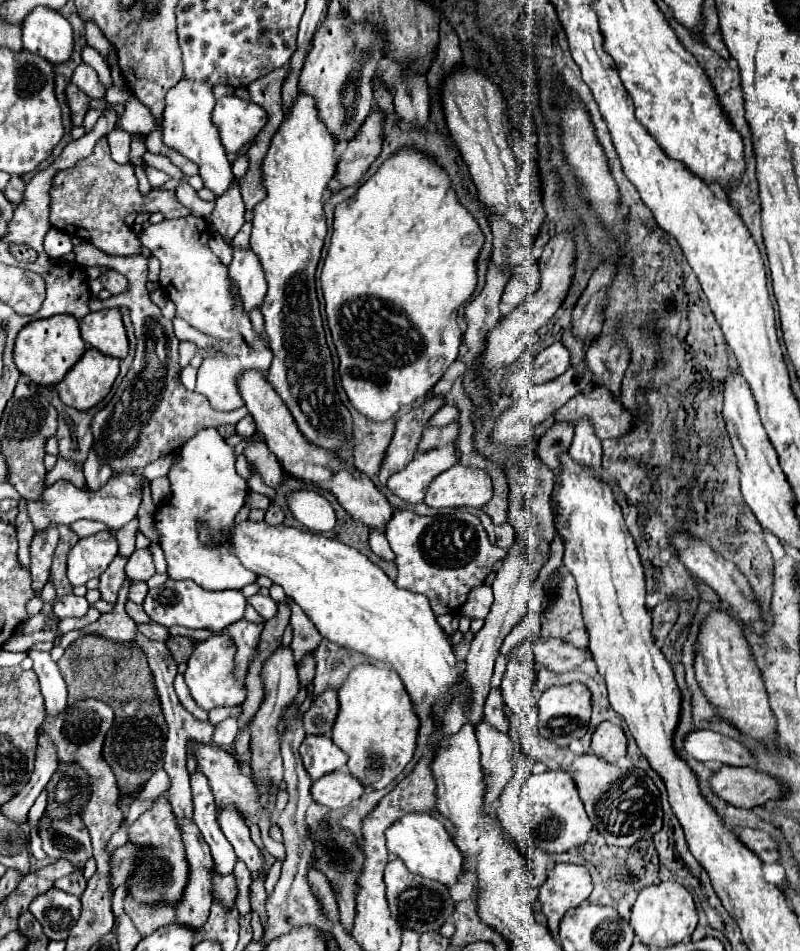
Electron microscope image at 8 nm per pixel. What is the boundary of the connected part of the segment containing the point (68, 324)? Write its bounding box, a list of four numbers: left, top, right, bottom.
[15,314,85,386]

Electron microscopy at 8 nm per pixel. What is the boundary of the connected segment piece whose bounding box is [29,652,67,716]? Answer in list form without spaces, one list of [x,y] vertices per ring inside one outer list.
[[[31,652],[29,656],[33,658],[33,670],[41,682],[47,716],[59,714],[67,706],[67,684],[63,680],[57,664],[51,660],[49,652]]]

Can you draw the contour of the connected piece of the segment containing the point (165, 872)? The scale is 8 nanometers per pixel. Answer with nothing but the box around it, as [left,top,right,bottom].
[127,796,191,904]

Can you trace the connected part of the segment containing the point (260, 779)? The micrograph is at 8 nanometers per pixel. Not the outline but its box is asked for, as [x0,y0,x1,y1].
[249,644,299,794]

